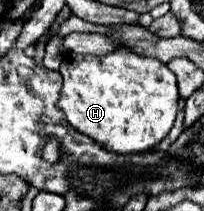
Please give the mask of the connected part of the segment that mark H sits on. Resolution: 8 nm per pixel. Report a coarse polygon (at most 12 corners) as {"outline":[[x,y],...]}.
{"outline":[[66,54],[58,108],[116,154],[172,130],[178,82],[156,58]]}

